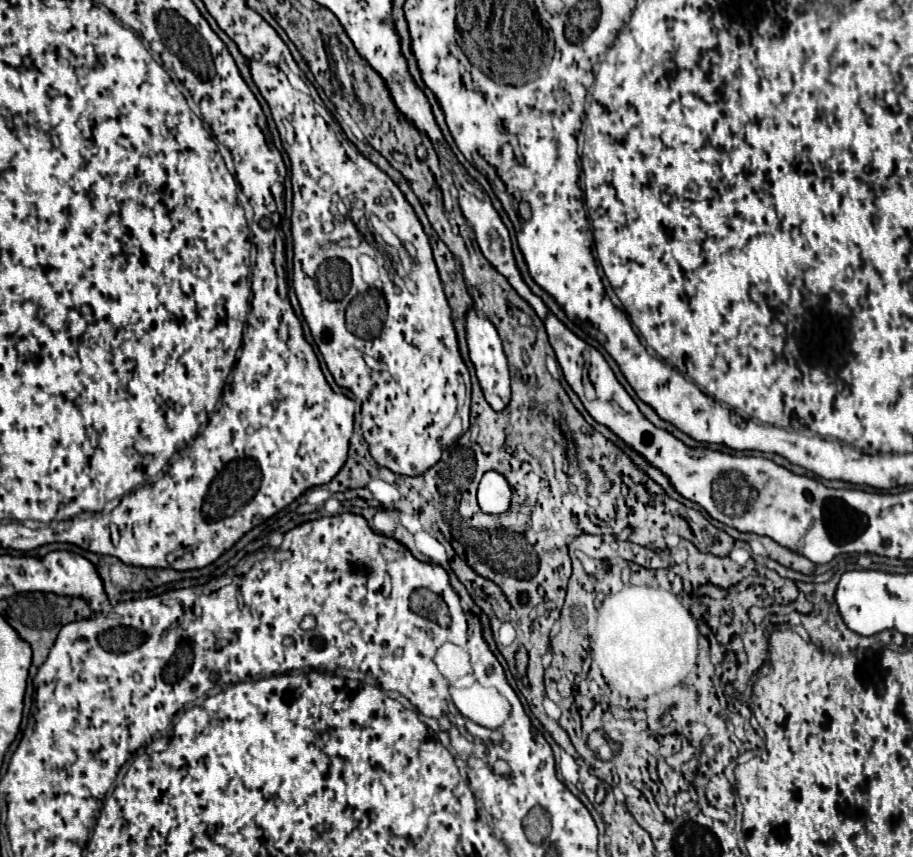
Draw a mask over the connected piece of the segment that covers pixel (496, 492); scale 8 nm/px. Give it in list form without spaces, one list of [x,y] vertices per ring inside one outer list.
[[[486,472],[478,488],[478,504],[482,512],[500,514],[510,506],[510,486],[498,472]]]

